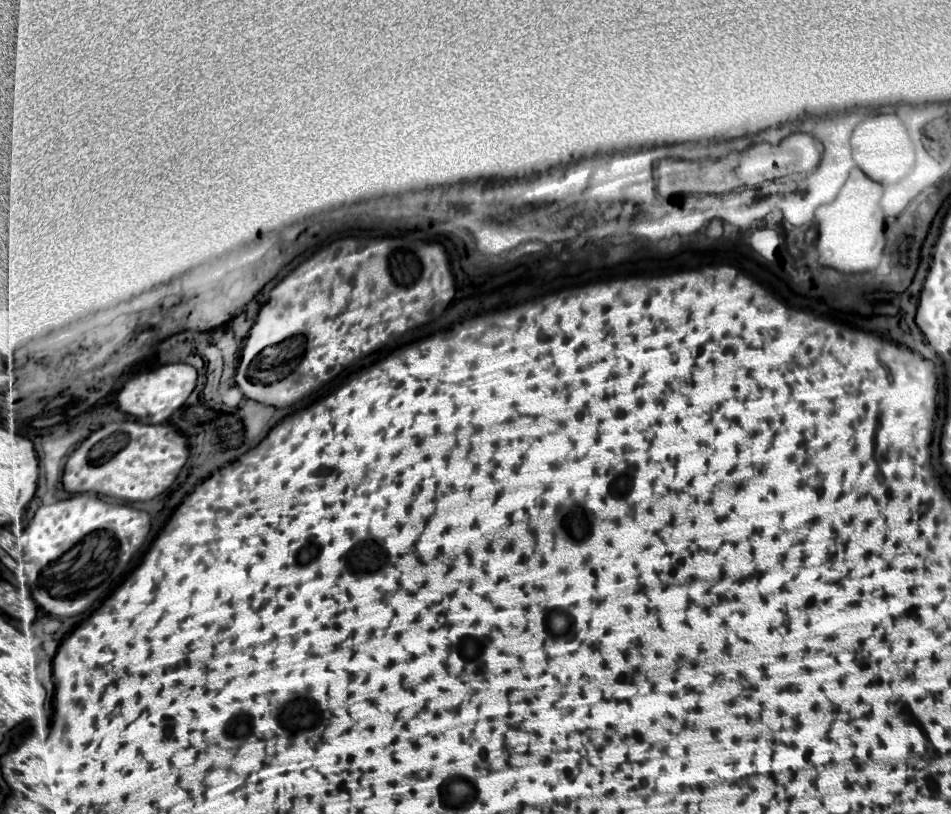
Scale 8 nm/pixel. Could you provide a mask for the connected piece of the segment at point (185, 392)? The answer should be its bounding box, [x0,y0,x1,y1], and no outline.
[117,362,197,424]

